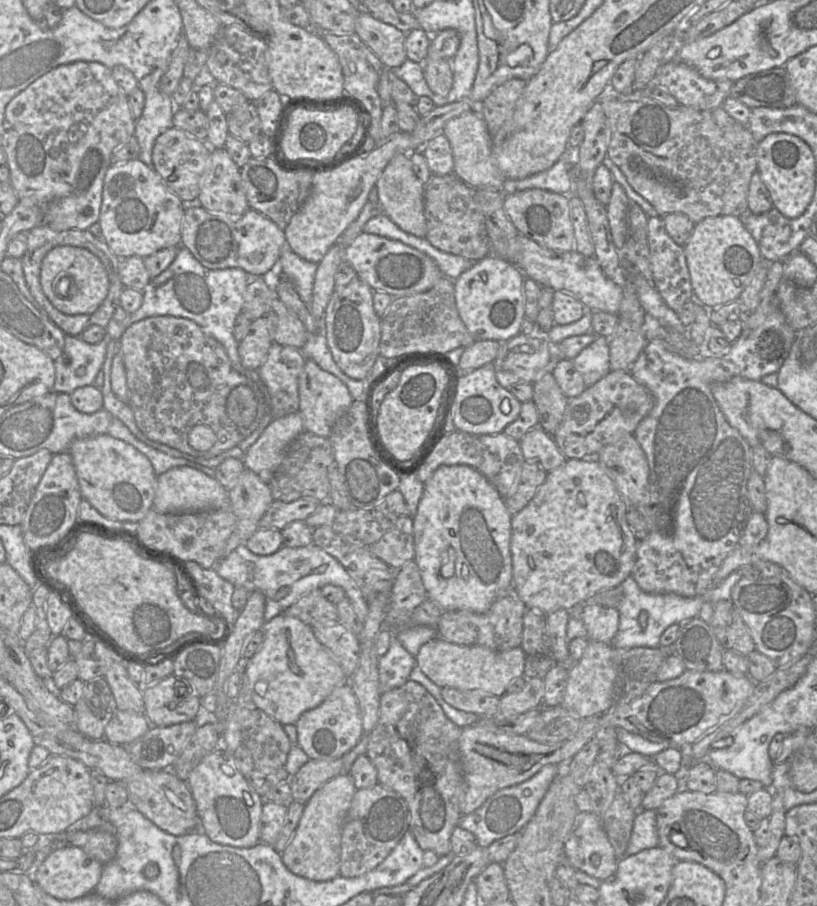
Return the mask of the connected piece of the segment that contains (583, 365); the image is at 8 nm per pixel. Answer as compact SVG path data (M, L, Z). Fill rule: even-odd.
M596 336L596 339L572 361L577 371L581 373L586 387L594 385L611 371L609 337Z

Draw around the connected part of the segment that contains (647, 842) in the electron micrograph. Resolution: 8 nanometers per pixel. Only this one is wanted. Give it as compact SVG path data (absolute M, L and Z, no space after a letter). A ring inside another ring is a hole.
M640 809L634 820L625 856L631 856L644 849L658 846L659 836L656 825L656 811Z

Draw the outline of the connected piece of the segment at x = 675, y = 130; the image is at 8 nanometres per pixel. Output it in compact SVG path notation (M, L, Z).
M607 91L598 100L611 128L607 156L620 168L631 187L654 207L658 216L680 213L697 224L707 217L739 217L749 211L748 188L752 175L757 171L758 143L747 126L734 123L719 127L711 111L684 105L667 107L652 98L621 99L621 96L611 96Z

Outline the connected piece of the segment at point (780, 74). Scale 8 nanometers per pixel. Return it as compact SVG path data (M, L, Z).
M784 66L750 74L735 81L728 93L750 109L790 108L797 105L795 91Z

